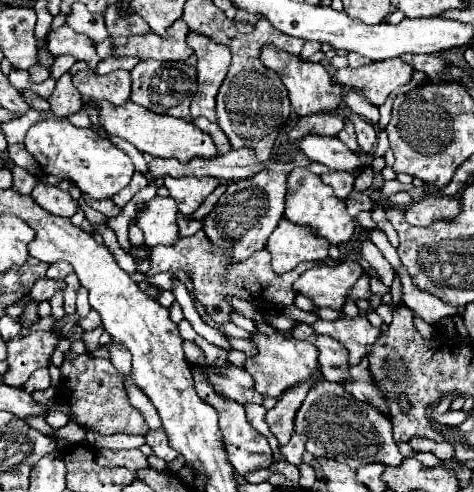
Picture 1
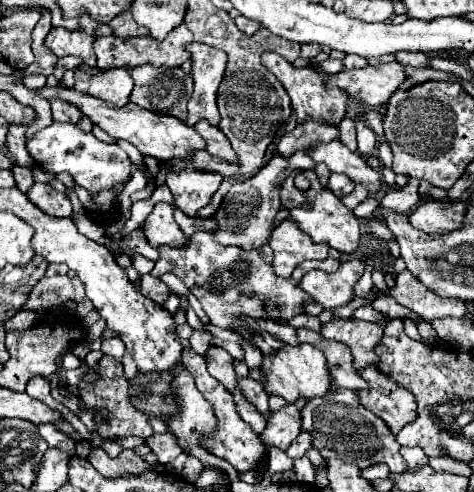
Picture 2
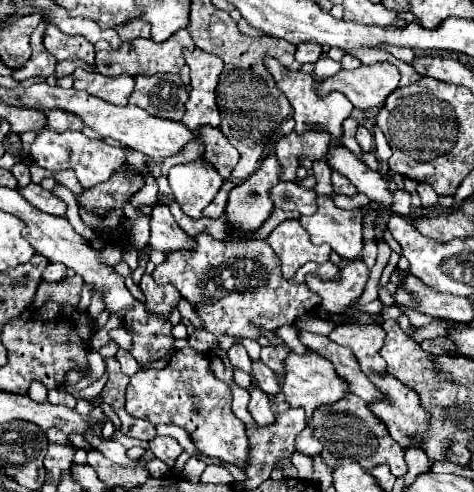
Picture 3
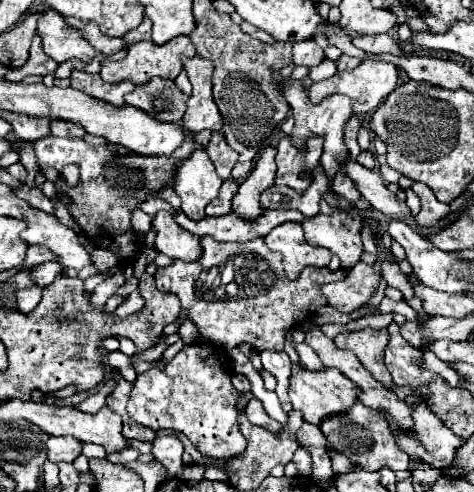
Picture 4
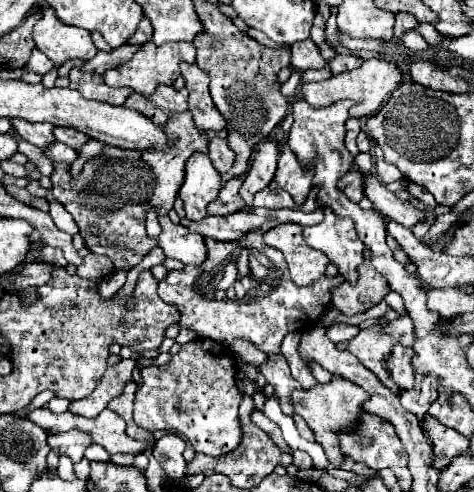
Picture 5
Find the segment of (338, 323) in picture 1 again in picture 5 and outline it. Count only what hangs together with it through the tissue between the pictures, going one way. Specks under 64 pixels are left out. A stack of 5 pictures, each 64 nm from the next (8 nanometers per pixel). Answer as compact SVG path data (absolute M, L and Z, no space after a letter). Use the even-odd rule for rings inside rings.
M408 316L398 318L386 326L364 328L352 340L338 342L336 348L352 352L370 372L374 372L378 376L378 380L386 388L390 388L392 392L400 392L400 388L394 384L394 380L386 368L388 352L392 352L392 346L396 342L402 342L404 346L414 344L414 324Z

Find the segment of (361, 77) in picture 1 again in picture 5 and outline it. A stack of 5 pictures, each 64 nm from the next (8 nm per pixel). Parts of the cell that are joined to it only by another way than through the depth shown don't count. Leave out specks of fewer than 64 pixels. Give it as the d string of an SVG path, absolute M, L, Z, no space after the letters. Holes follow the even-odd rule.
M366 60L356 70L342 72L338 76L332 76L330 80L324 80L324 82L304 84L302 86L302 96L314 108L328 106L328 104L332 104L336 100L342 100L342 98L350 98L350 100L356 102L356 104L352 104L352 116L362 118L362 116L374 114L388 100L388 96L398 88L400 80L402 80L402 72L396 64L386 62L386 60Z

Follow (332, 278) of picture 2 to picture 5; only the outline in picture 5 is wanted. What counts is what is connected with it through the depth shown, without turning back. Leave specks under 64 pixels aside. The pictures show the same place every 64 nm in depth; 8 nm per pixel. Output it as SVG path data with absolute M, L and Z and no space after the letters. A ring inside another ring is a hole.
M368 262L358 266L358 282L350 284L344 280L340 286L330 290L332 306L338 308L346 316L354 316L358 312L368 310L370 306L378 304L390 292L386 278Z

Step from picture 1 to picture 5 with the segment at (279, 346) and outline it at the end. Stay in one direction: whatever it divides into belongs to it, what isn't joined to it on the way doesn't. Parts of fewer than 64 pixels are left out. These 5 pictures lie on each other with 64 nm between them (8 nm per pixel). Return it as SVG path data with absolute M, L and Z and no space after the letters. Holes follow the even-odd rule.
M334 374L332 376L332 382L328 384L316 384L314 388L302 388L302 390L296 390L294 396L292 396L292 404L294 404L294 412L298 416L302 416L306 420L306 424L316 432L316 442L324 446L326 450L326 456L330 460L330 464L334 468L340 466L344 454L338 450L338 440L336 440L336 432L338 430L346 430L350 428L356 420L358 420L358 414L362 410L362 402L368 398L368 392L362 390L360 386L352 384L350 380Z

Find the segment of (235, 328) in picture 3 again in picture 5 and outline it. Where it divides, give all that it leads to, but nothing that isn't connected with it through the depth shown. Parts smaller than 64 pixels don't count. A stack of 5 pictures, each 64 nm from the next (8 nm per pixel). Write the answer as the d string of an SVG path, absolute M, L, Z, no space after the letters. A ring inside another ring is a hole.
M254 230L242 240L234 242L218 242L206 238L208 258L200 266L184 266L182 270L170 270L164 280L158 282L158 296L166 302L174 302L180 308L180 326L192 328L198 336L216 340L220 344L230 346L236 338L250 340L258 350L264 352L280 352L282 338L292 330L306 330L316 324L322 312L330 306L330 288L344 282L344 276L320 276L316 282L308 286L296 286L288 276L288 266L284 256L266 246L262 240L262 232Z

